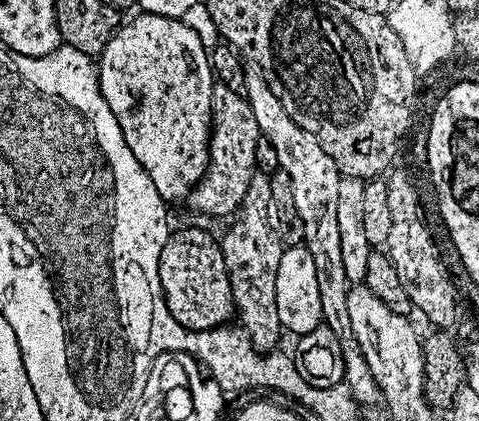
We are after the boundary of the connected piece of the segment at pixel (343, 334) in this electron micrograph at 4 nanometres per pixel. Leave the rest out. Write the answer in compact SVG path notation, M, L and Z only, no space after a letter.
M250 67L246 70L246 101L256 115L258 132L276 147L279 166L288 171L292 179L292 197L300 221L304 223L304 243L312 251L312 260L316 267L316 284L320 287L320 307L322 319L328 328L339 338L346 376L344 385L349 396L366 405L378 405L380 394L378 384L352 335L352 319L348 319L348 295L352 282L344 275L344 259L340 256L340 226L336 223L336 195L340 188L340 174L336 163L320 147L320 143L311 133L304 131L284 111L280 99L272 95L272 87L264 79L261 69Z

